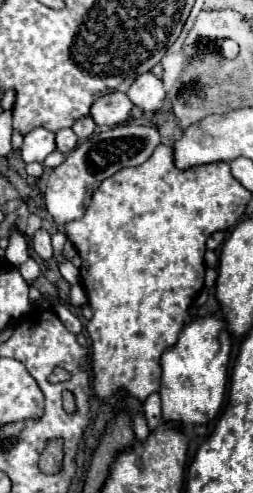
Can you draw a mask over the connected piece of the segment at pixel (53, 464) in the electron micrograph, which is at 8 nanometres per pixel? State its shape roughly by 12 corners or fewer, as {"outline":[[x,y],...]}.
{"outline":[[63,440],[50,441],[40,456],[44,474],[60,471]]}

